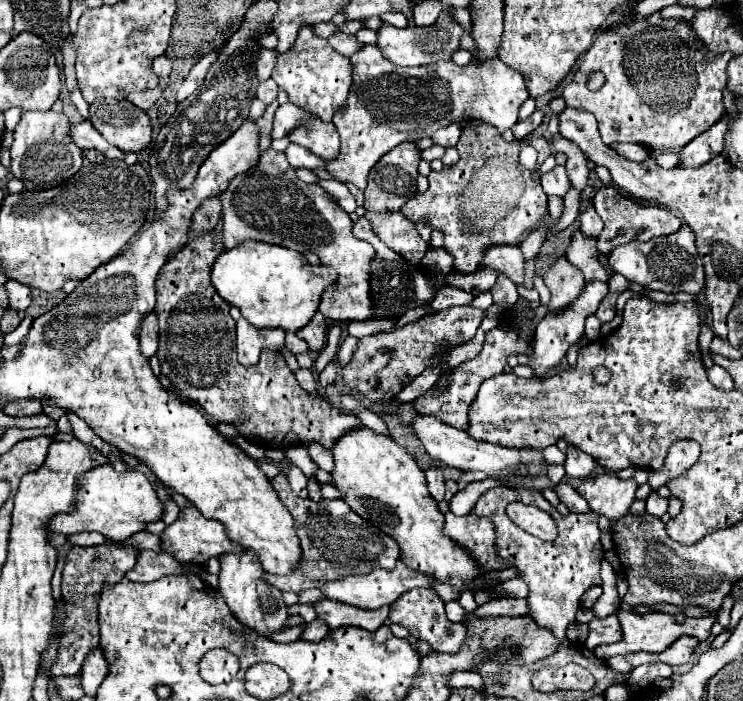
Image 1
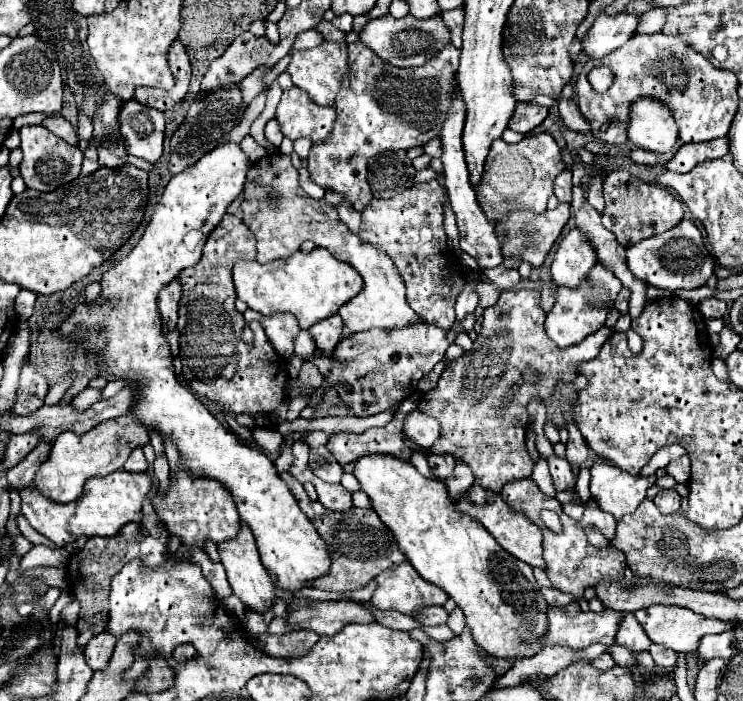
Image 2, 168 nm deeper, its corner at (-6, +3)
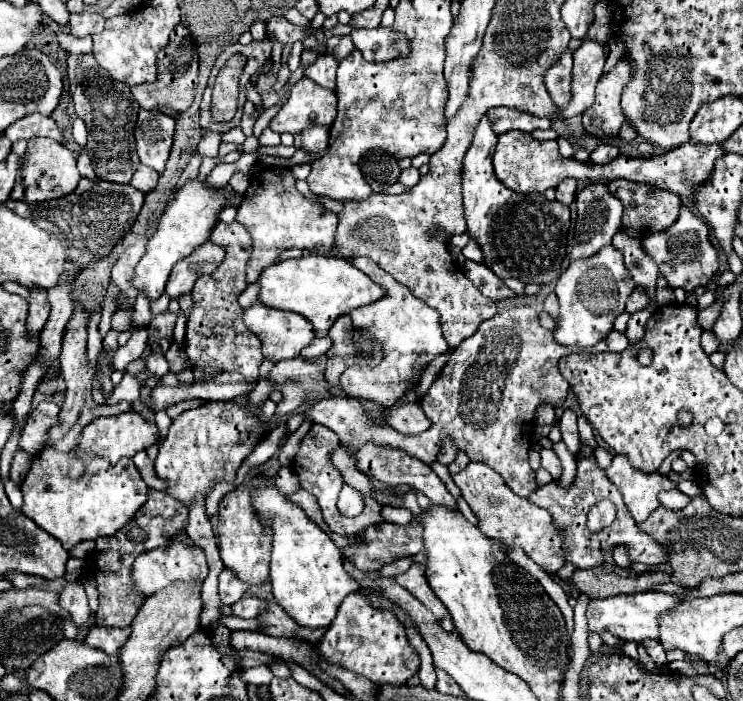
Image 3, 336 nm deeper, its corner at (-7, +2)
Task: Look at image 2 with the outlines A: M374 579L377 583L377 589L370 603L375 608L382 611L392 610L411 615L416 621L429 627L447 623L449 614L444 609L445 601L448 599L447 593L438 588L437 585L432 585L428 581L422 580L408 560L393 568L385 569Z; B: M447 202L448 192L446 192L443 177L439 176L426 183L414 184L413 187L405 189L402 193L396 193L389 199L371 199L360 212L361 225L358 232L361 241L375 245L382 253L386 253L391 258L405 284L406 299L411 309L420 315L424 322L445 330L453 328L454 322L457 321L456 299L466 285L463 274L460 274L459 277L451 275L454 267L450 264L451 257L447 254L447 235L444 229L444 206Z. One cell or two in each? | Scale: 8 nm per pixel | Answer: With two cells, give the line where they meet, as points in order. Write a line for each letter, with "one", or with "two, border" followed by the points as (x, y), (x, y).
A: two, border (443, 607), (439, 605), (425, 605), (413, 616)
B: one

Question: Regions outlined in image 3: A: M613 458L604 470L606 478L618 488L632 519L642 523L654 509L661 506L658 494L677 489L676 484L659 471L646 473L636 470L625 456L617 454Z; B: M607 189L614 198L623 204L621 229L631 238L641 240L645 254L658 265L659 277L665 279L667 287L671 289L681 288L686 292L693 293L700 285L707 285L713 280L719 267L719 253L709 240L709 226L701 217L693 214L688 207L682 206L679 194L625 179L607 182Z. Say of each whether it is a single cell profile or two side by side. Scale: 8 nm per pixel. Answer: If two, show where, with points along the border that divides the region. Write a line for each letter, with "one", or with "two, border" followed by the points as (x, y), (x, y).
A: one
B: two, border (681, 205), (677, 218), (667, 228), (650, 233), (641, 241)

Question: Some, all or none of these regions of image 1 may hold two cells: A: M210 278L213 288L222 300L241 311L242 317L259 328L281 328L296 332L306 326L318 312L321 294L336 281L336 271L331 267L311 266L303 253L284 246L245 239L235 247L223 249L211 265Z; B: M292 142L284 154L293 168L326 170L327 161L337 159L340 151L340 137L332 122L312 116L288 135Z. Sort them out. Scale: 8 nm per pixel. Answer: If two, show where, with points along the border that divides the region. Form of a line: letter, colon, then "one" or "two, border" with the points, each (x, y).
A: one
B: two, border (292, 143), (303, 145), (326, 161)

